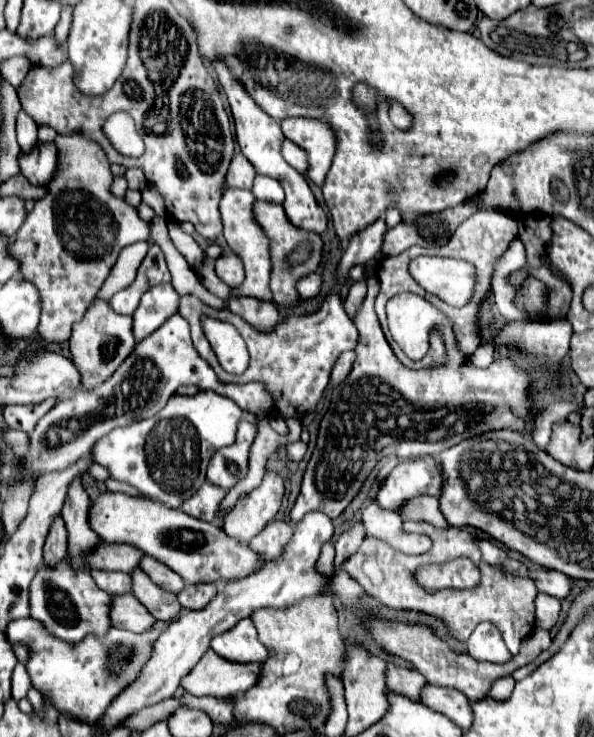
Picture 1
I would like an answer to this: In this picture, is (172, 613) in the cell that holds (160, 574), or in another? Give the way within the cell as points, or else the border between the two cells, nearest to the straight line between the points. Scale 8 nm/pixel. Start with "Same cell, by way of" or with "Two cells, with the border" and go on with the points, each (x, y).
Two cells, with the border (140, 568), (158, 587), (177, 595)

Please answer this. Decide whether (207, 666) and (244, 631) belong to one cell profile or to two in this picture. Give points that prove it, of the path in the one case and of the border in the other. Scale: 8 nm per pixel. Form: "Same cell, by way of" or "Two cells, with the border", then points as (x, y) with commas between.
Two cells, with the border (211, 650), (214, 653), (216, 653), (216, 655), (219, 655), (222, 659), (225, 659), (226, 661), (231, 661), (232, 663), (263, 664)

